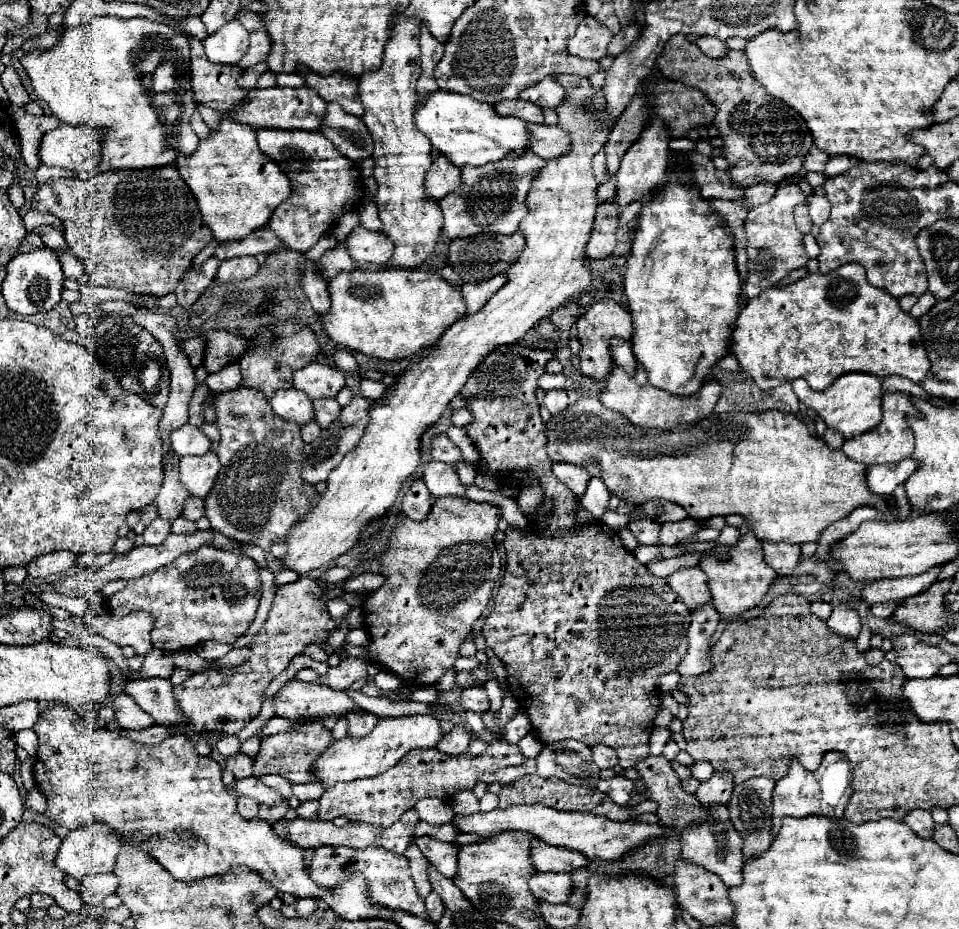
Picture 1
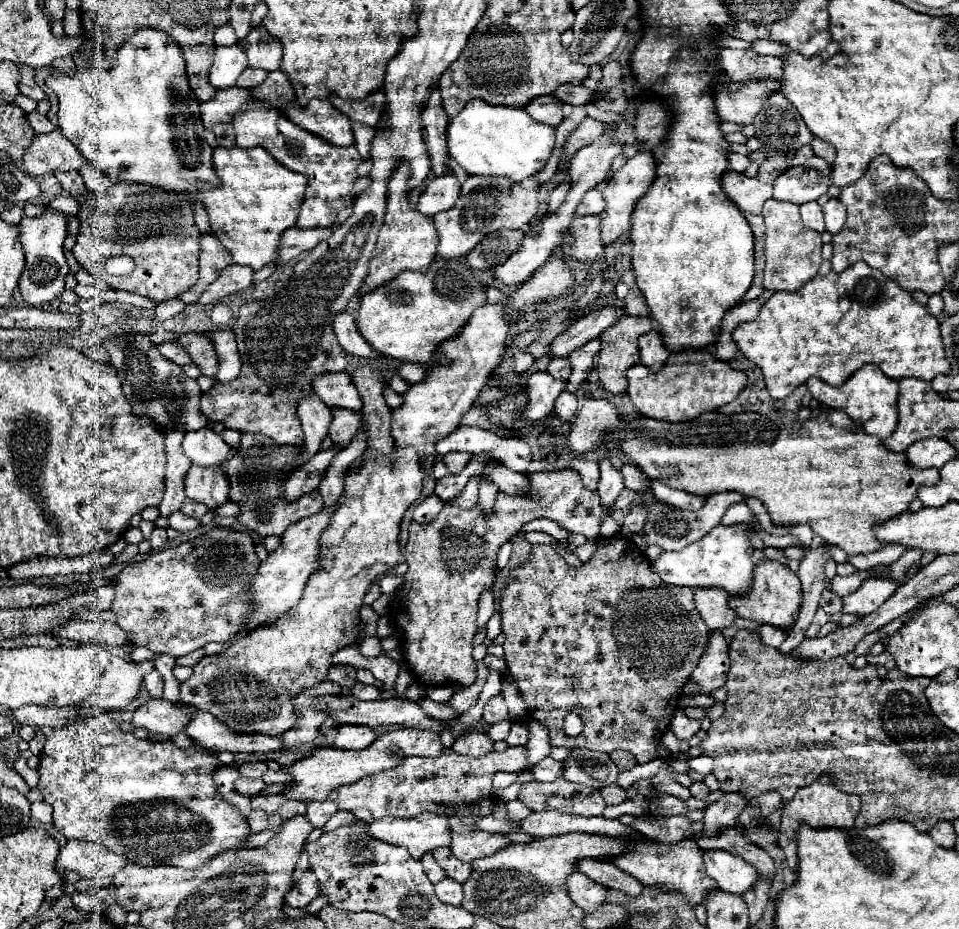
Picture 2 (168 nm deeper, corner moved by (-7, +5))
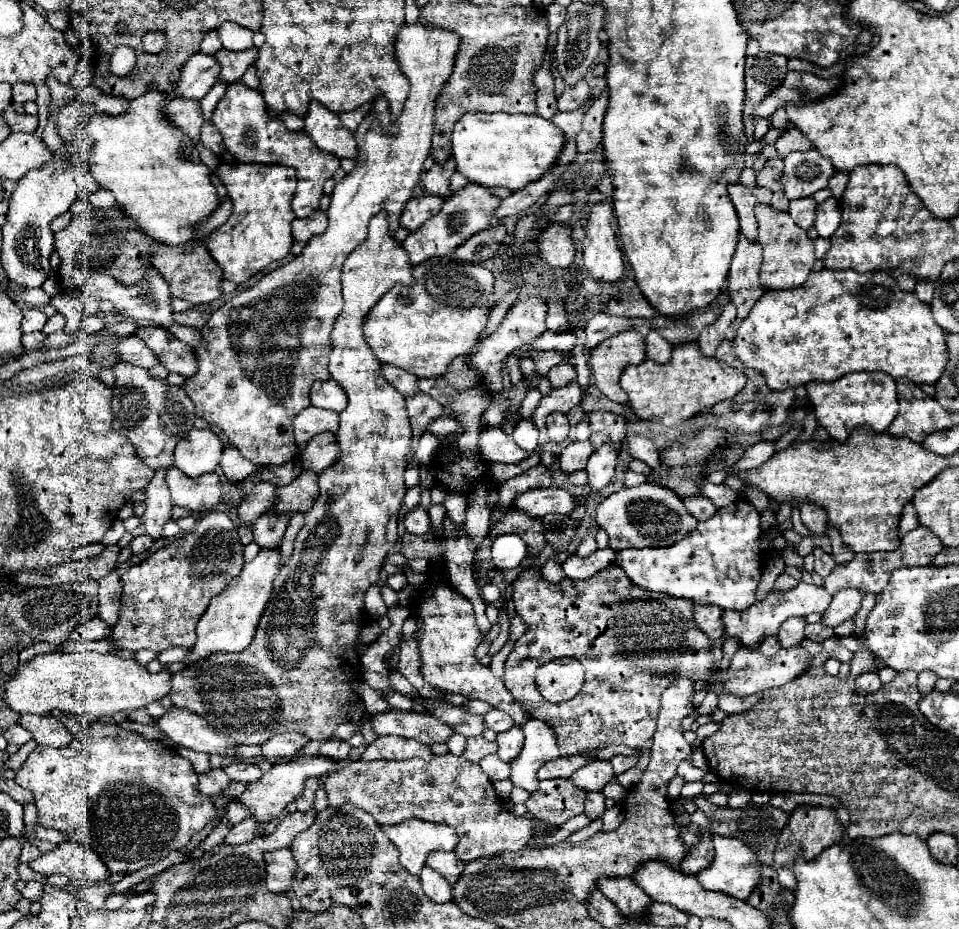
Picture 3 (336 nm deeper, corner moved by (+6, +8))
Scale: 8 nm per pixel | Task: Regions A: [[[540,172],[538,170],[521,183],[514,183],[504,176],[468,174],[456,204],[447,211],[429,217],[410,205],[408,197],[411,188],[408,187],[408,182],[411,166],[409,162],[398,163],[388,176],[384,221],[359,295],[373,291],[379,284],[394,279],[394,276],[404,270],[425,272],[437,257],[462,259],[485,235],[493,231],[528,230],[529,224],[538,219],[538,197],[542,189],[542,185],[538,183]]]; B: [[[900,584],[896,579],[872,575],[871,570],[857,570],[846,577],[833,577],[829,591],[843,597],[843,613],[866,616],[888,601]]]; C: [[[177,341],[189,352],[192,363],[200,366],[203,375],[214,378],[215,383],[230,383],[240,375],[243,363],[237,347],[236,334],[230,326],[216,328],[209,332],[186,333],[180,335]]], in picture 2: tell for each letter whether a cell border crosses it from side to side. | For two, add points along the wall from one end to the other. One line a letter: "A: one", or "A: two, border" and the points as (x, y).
A: two, border (433, 217), (433, 223), (438, 236), (436, 250), (438, 256)
B: two, border (872, 575), (857, 587), (843, 598)
C: two, border (205, 332), (213, 341), (218, 362), (218, 371), (212, 377)

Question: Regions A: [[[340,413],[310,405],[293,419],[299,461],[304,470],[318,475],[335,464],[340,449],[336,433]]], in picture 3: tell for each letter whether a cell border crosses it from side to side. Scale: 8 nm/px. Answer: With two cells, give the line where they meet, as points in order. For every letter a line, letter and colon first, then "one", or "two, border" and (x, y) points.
A: two, border (335, 434), (330, 431), (317, 433), (305, 445), (301, 453)

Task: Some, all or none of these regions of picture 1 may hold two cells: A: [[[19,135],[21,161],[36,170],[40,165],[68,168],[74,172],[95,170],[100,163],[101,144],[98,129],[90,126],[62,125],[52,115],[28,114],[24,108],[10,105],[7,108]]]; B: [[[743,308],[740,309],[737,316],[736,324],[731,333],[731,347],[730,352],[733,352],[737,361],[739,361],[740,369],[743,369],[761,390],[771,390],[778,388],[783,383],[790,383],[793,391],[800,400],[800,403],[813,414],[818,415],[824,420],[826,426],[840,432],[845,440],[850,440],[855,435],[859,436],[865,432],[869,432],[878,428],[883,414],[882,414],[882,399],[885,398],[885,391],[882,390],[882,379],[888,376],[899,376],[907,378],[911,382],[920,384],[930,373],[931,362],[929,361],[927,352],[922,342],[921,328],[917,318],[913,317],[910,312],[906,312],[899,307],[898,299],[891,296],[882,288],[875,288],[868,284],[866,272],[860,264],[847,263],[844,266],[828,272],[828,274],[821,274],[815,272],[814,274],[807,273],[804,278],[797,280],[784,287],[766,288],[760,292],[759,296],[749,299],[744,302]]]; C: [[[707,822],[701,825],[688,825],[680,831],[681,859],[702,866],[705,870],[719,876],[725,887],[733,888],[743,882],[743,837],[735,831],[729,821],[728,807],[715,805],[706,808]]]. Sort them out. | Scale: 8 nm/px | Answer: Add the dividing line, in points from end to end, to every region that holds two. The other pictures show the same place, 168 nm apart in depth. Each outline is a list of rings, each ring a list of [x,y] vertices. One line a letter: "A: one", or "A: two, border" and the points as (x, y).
A: two, border (62, 125), (49, 129), (40, 138), (37, 150), (40, 164)
B: two, border (881, 379), (877, 375), (850, 371), (819, 390), (813, 389), (802, 377), (790, 383)
C: one

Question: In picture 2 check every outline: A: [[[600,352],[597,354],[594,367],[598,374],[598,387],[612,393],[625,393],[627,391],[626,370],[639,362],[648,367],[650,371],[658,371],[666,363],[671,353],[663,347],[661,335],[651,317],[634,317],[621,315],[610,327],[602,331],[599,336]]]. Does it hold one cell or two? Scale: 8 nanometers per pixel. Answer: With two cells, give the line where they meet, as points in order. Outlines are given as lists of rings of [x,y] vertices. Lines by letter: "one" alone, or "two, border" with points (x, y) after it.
A: two, border (655, 327), (648, 332), (642, 333), (636, 340), (639, 361)

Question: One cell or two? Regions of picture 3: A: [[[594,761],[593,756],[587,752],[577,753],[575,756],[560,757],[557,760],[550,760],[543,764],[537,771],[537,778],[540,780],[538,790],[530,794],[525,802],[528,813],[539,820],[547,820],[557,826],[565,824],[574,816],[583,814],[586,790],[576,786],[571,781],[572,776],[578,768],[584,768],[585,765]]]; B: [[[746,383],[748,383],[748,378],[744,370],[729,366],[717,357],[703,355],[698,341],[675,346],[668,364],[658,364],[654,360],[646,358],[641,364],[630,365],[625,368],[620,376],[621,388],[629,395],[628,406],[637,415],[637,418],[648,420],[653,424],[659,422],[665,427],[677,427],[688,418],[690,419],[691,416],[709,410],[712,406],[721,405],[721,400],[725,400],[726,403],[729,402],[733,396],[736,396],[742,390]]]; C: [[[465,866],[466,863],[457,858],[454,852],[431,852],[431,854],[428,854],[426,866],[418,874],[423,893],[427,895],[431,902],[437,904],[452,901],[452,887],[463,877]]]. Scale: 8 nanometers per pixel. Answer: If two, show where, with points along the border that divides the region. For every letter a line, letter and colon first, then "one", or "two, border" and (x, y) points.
A: two, border (569, 779), (553, 777), (540, 781)
B: one
C: two, border (426, 865), (438, 871), (452, 886)

